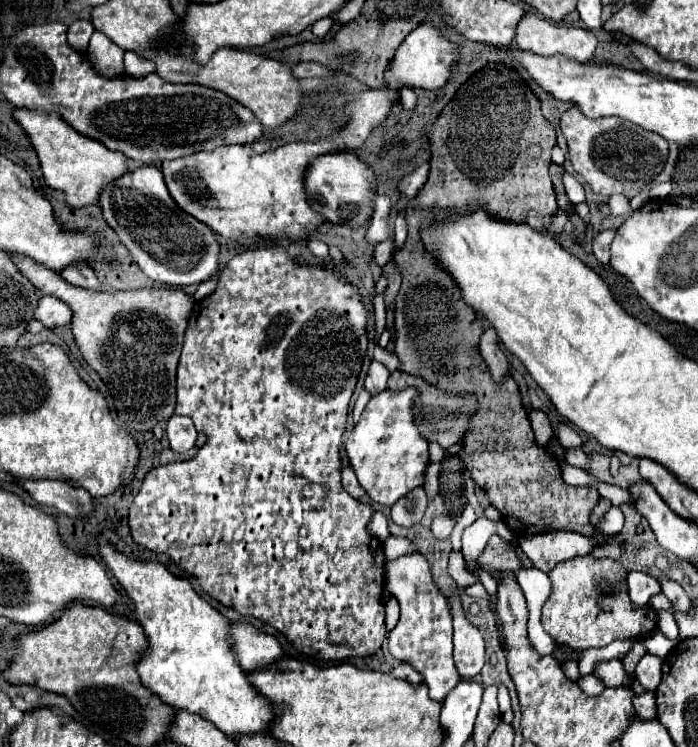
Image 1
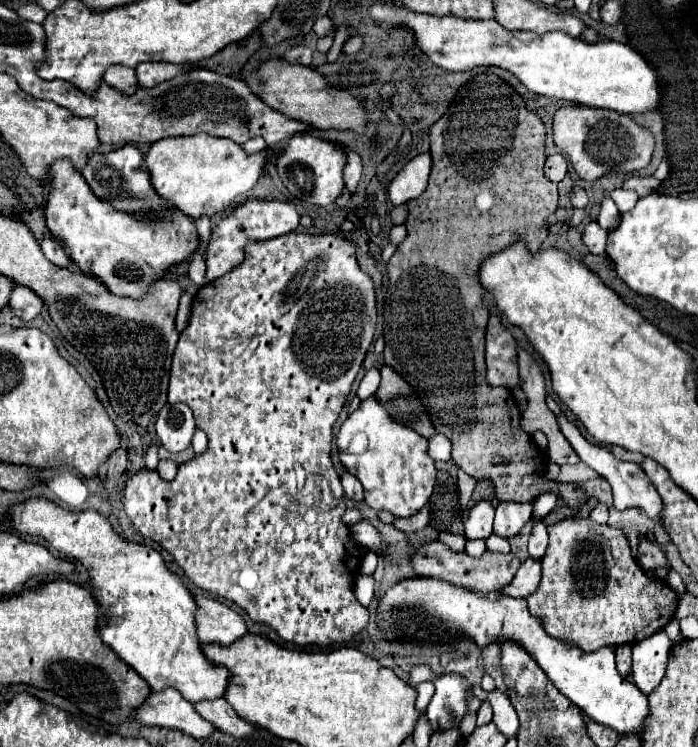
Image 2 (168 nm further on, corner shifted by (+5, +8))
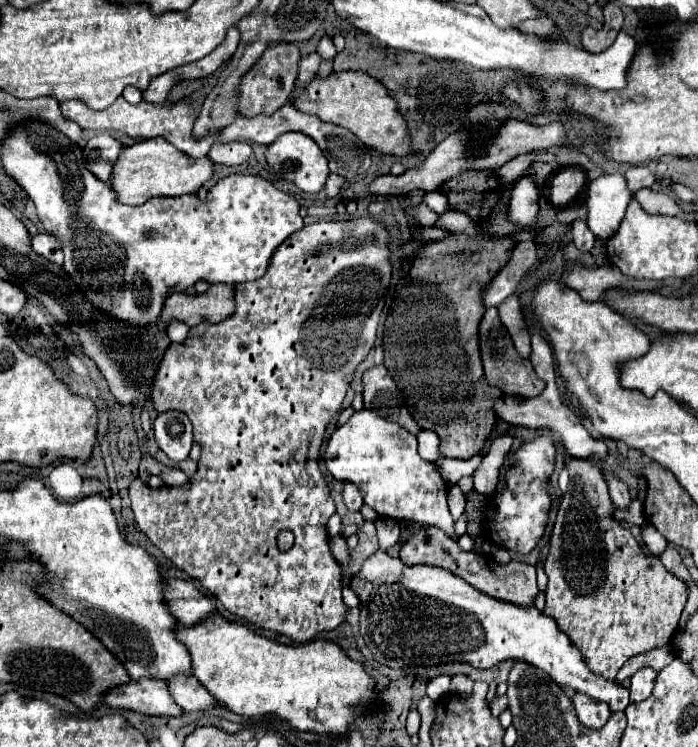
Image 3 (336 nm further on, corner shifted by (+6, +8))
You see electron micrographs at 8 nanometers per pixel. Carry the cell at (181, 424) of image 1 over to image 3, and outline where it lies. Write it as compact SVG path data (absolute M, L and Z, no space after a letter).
M164 411L158 413L154 421L154 437L158 447L174 461L182 461L188 457L194 435L190 419L180 411Z

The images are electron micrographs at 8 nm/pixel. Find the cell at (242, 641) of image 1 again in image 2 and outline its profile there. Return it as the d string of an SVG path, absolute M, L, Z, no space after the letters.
M195 595L195 603L195 625L201 643L231 645L235 639L245 635L243 617L229 609L225 603L219 603L217 599L205 595Z

